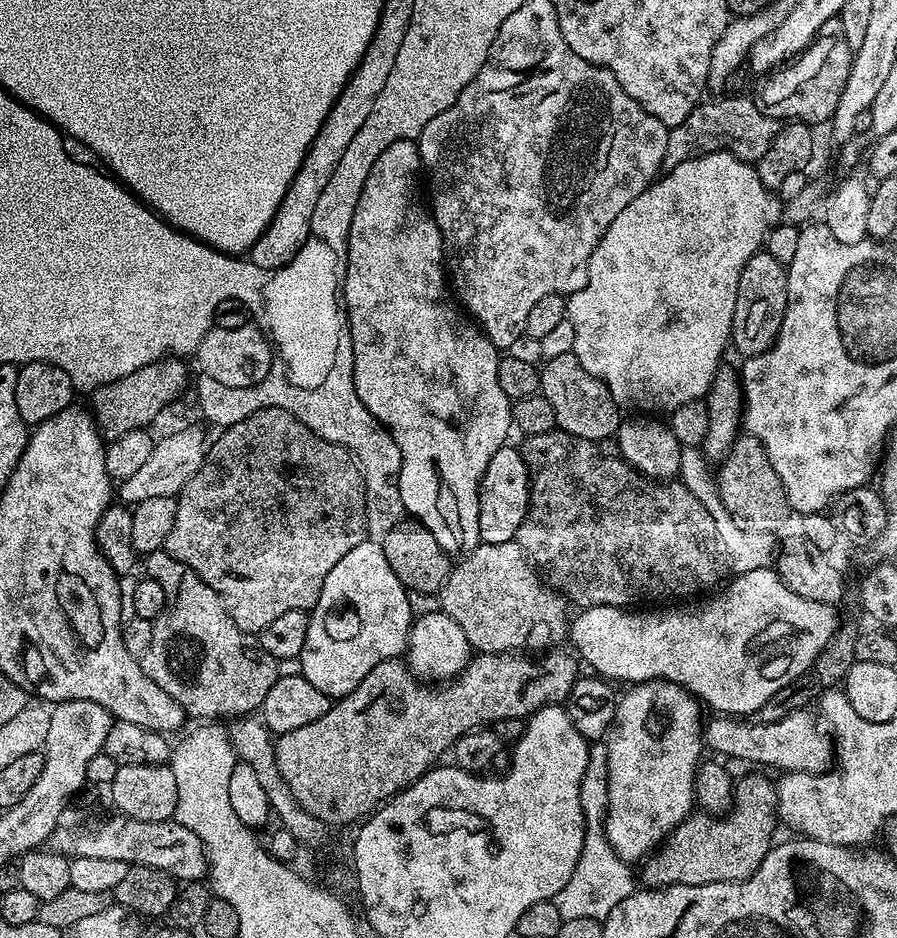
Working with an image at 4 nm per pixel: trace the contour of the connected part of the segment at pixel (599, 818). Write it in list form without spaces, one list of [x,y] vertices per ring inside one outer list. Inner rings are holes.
[[[596,742],[588,749],[588,765],[582,778],[582,789],[586,790],[584,801],[584,841],[582,854],[578,858],[578,866],[574,866],[574,874],[570,874],[570,882],[558,890],[554,901],[558,914],[564,921],[570,918],[594,918],[603,921],[614,910],[614,906],[624,904],[634,890],[632,872],[629,861],[618,858],[614,846],[604,833],[604,818],[608,798],[608,746],[604,742]]]

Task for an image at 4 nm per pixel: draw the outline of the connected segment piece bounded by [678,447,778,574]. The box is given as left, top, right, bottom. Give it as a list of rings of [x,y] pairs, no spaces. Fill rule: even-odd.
[[[703,447],[682,448],[681,464],[678,473],[679,483],[686,485],[694,494],[694,498],[698,498],[698,502],[702,502],[702,506],[706,508],[710,514],[710,518],[714,518],[714,526],[720,539],[723,555],[726,557],[727,567],[731,571],[733,568],[733,573],[736,574],[769,567],[773,563],[774,553],[778,548],[778,543],[776,544],[777,537],[770,532],[755,532],[754,530],[745,528],[744,525],[739,524],[732,517],[720,500],[720,494],[713,477],[711,480],[707,476],[708,467],[710,467],[710,461],[705,456]]]

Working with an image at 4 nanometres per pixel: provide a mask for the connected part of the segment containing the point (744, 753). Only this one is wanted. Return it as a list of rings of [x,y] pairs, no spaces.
[[[797,710],[788,713],[781,720],[755,722],[756,724],[748,724],[752,722],[744,718],[729,718],[720,714],[712,718],[716,720],[710,721],[709,724],[707,721],[703,725],[702,735],[709,749],[713,748],[724,756],[733,756],[736,760],[745,760],[746,763],[752,764],[748,766],[781,768],[779,771],[784,774],[822,772],[833,763],[834,740],[823,727],[820,729],[816,725],[817,717],[812,717],[810,713],[808,710]]]

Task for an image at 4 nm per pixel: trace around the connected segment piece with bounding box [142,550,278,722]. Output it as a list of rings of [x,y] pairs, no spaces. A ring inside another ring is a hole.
[[[163,550],[147,553],[143,557],[142,568],[143,564],[146,576],[165,590],[166,602],[160,616],[152,621],[154,638],[142,661],[145,674],[182,706],[185,717],[192,719],[193,716],[196,722],[216,722],[221,719],[219,716],[244,718],[255,713],[262,706],[266,694],[270,694],[270,686],[274,686],[278,675],[277,660],[262,650],[255,635],[241,630],[226,610],[224,599],[206,581],[198,578],[190,566],[178,562],[178,558]]]

